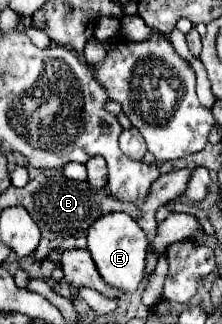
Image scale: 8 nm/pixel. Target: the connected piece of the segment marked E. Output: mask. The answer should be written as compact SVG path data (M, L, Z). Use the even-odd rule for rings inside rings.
M106 213L98 217L88 229L88 251L96 263L96 269L100 271L102 279L108 285L120 289L124 295L134 293L142 281L146 249L148 249L146 233L128 213Z

